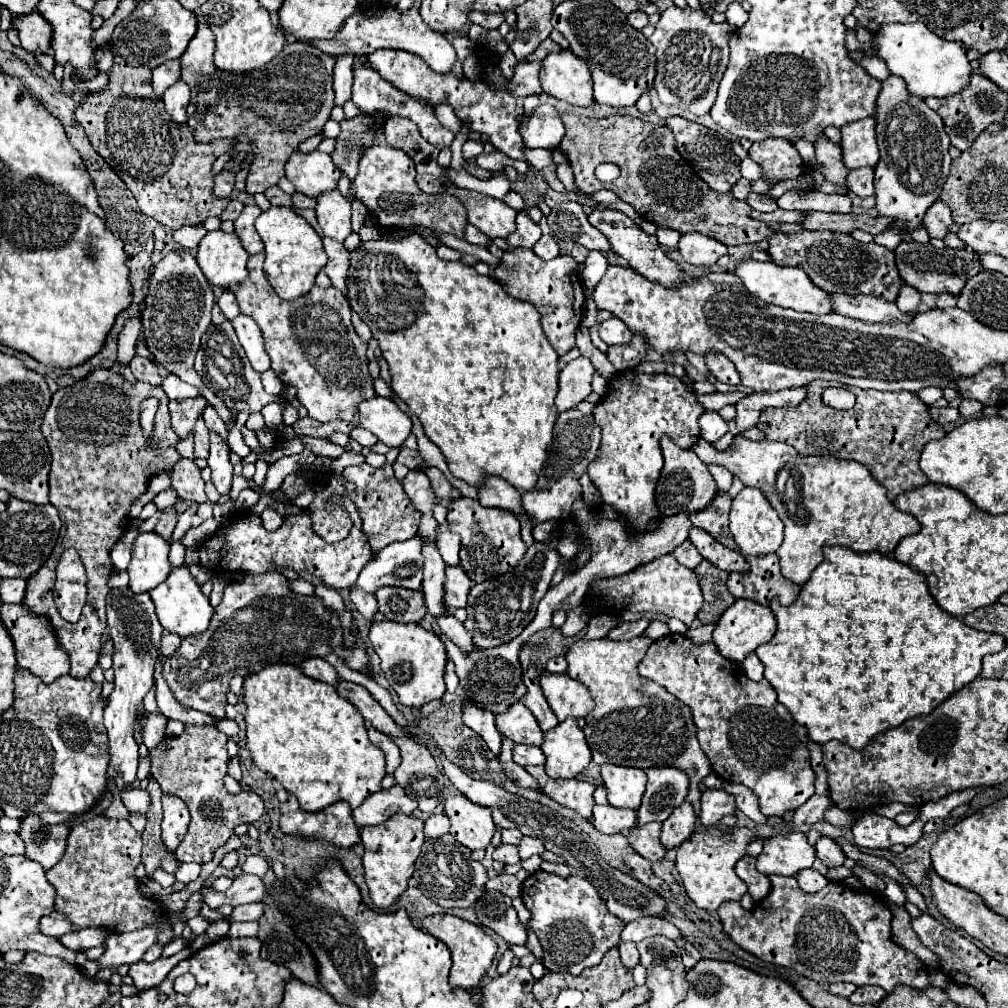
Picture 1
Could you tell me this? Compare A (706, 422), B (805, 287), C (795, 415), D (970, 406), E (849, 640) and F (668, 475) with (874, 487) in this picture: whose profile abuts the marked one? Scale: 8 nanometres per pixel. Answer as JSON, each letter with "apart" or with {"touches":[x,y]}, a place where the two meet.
{"A":{"touches":[706,441]},"B":"apart","C":{"touches":[836,457]},"D":"apart","E":{"touches":[843,547]},"F":{"touches":[699,456]}}

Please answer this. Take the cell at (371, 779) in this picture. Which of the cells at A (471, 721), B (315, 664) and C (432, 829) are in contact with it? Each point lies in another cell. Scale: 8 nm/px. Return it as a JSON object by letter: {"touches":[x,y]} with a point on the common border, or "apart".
{"A":"apart","B":{"touches":[313,677]},"C":"apart"}

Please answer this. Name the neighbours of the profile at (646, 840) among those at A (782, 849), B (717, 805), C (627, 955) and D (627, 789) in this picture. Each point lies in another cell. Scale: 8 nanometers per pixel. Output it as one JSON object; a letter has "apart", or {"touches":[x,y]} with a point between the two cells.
{"A":"apart","B":"apart","C":"apart","D":"apart"}

